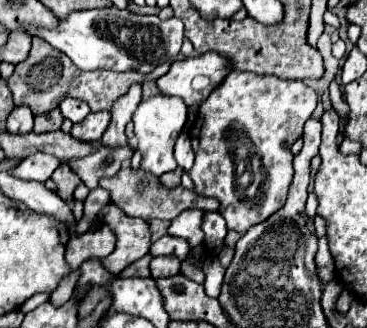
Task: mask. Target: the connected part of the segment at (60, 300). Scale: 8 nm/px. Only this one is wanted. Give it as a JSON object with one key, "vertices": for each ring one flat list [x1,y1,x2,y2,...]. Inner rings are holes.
{"vertices":[[79,270,67,274,67,276,59,282,59,286,51,292,49,302,51,302,53,306,63,306,63,304,73,296,73,290,75,290,75,286,77,286,77,280,79,280]]}

